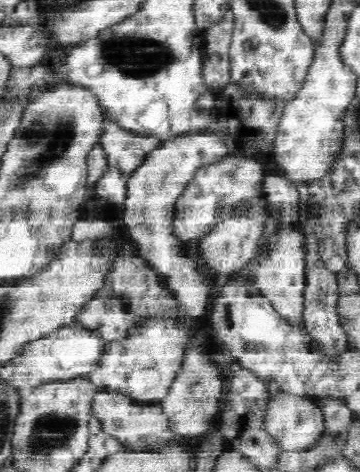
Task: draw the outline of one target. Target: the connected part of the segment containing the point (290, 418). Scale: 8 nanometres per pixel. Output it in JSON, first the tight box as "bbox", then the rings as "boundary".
{"bbox":[266,393,325,451],"boundary":[[[280,393],[273,395],[266,413],[266,430],[277,438],[286,451],[301,451],[312,448],[325,434],[325,413],[318,397]]]}

